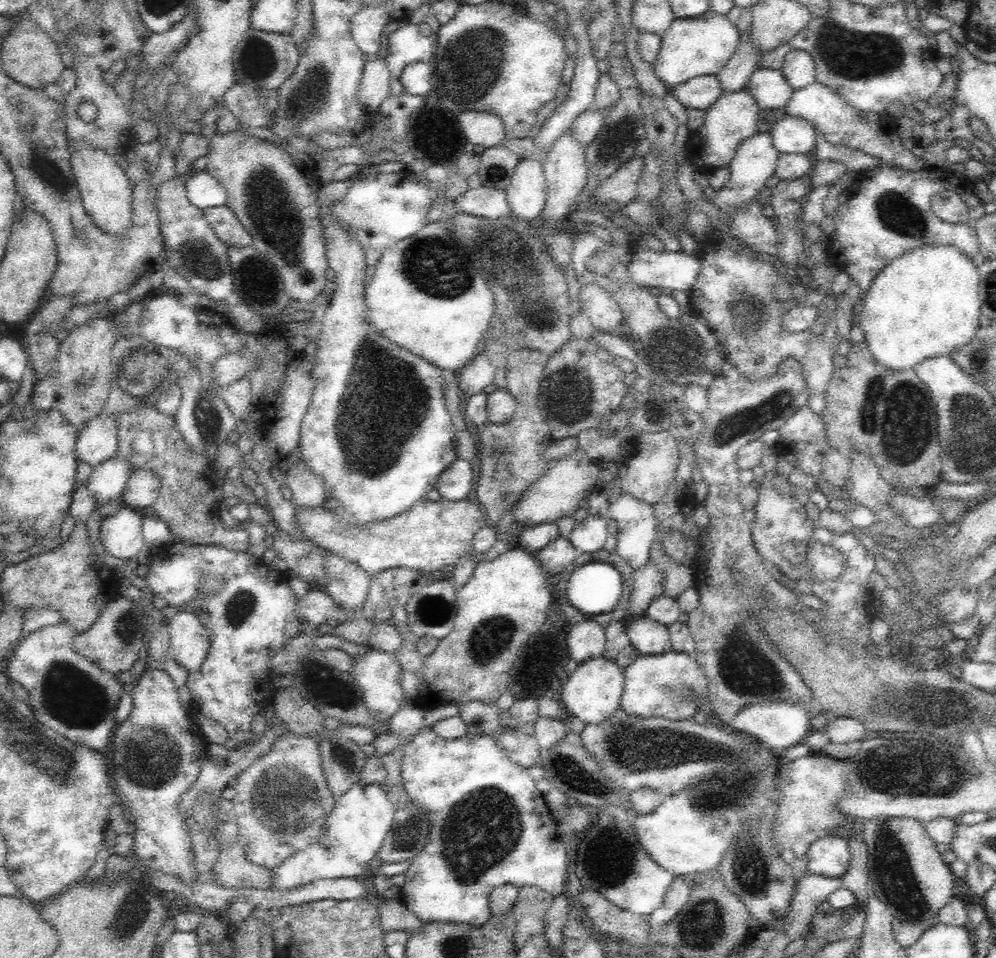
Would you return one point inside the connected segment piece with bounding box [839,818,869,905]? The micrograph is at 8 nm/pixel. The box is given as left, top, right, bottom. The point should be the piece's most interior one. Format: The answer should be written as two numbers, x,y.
856,878

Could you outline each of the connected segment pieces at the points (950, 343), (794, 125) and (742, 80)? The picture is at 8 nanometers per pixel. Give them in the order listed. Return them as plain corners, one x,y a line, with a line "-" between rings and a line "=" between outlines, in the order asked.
922,246
895,259
868,290
857,311
867,348
878,364
894,371
913,370
928,359
948,356
968,344
980,328
979,273
955,246
=
785,114
771,125
772,144
780,154
812,154
818,132
806,120
=
751,39
740,44
736,52
728,59
725,66
715,75
720,81
720,86
724,94
730,94
730,92
738,92
738,90
744,90
748,84
750,76
759,68
758,61
762,56
763,51
760,50

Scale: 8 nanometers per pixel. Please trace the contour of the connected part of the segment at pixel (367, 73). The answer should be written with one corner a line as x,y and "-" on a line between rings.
367,57
363,66
357,101
363,104
371,115
375,115
382,101
390,94
392,76
383,58

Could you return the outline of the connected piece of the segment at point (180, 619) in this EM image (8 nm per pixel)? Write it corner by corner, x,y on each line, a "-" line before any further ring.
178,609
167,625
171,642
169,654
175,663
189,673
198,670
210,650
211,627
202,625
198,611
182,609

